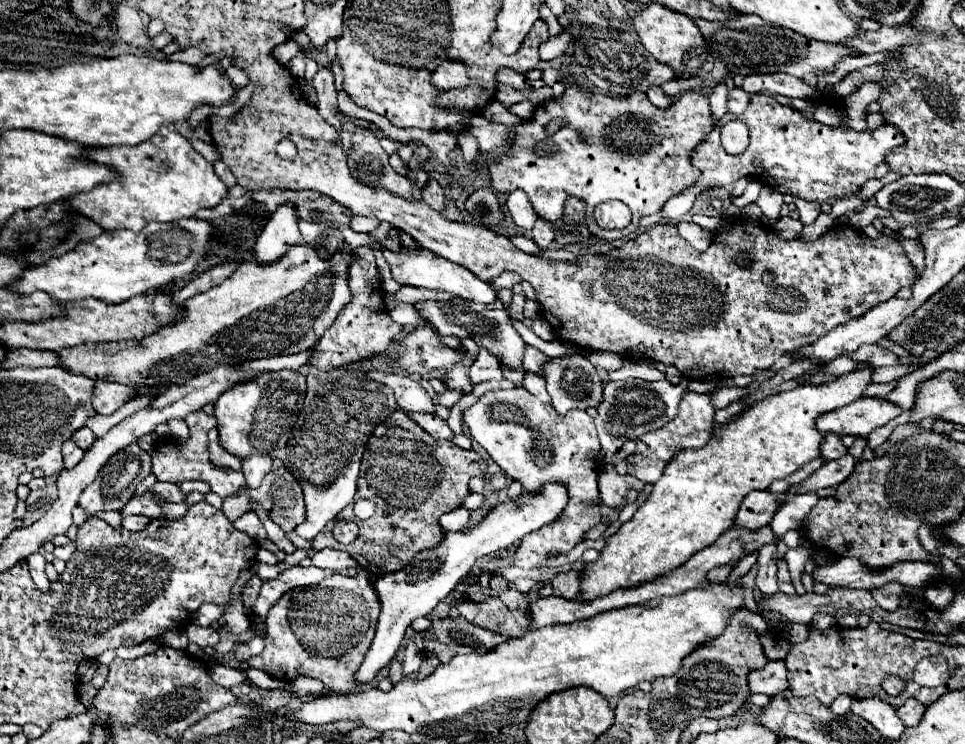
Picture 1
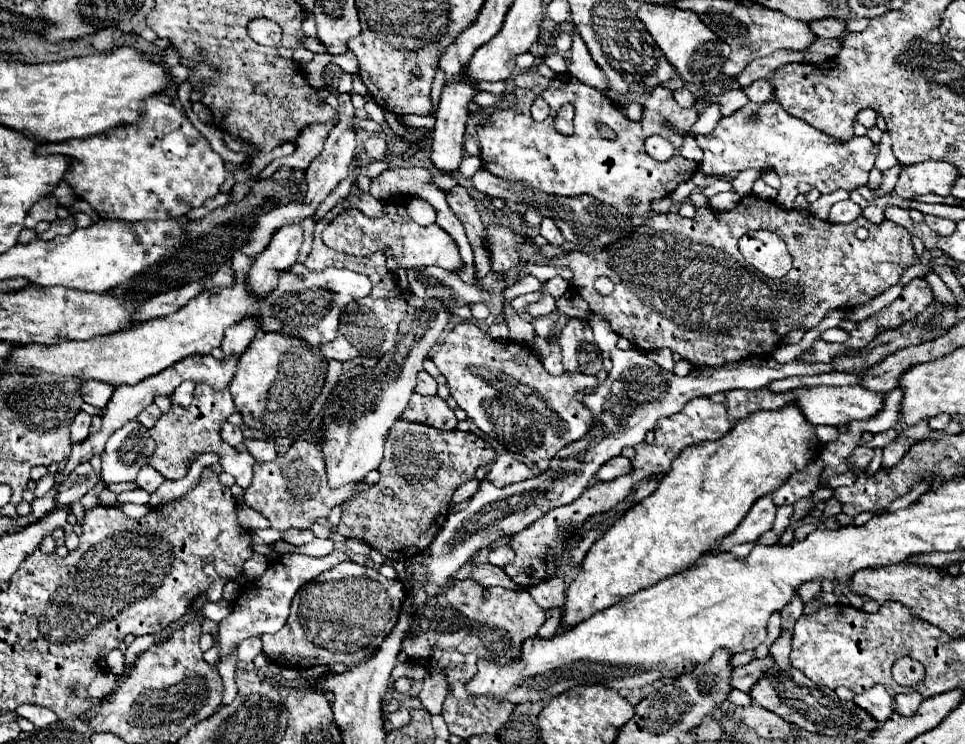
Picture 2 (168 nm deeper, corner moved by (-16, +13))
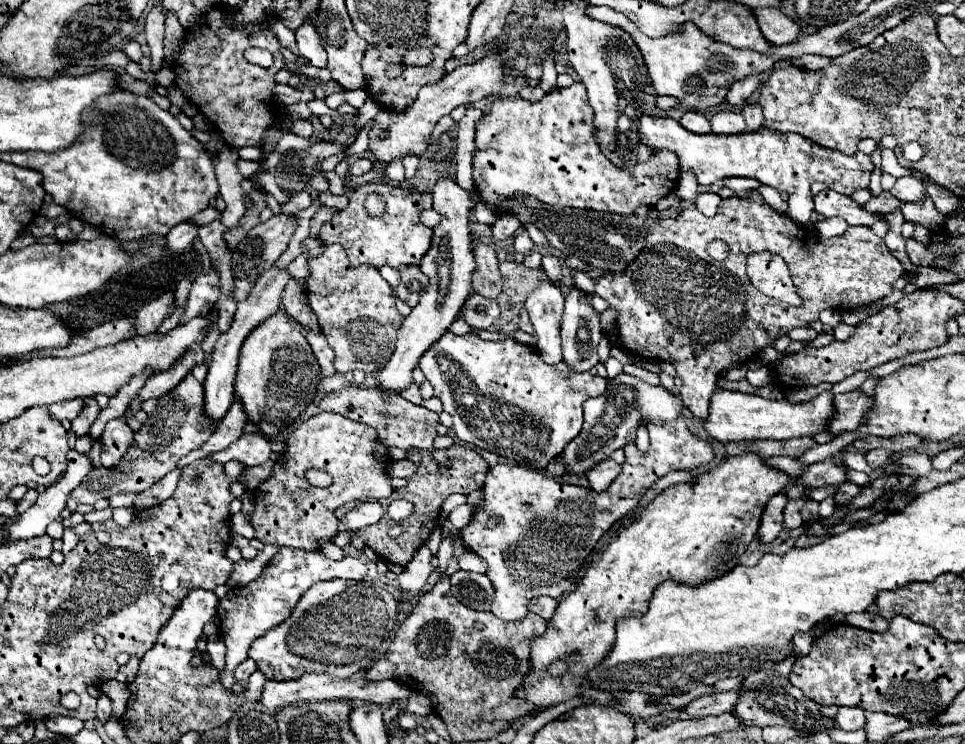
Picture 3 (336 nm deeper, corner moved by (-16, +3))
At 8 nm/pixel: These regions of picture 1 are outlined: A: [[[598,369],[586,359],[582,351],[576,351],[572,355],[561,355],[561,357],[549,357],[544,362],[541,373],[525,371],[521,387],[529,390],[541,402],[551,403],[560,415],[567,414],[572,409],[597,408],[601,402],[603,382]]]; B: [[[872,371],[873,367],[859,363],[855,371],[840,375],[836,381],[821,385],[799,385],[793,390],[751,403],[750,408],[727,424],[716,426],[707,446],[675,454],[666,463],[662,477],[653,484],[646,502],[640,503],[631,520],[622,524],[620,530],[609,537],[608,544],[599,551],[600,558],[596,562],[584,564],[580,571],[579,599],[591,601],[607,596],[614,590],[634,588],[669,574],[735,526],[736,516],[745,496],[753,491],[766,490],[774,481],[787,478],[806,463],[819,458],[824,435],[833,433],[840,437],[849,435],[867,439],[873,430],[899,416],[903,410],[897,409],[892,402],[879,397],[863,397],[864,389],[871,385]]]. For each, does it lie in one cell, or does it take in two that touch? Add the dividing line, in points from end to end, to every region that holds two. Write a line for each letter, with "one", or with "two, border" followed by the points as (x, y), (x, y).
A: two, border (541, 373), (545, 388), (551, 402)
B: two, border (862, 397), (858, 397), (845, 405), (824, 411), (815, 420), (815, 427), (825, 434)

